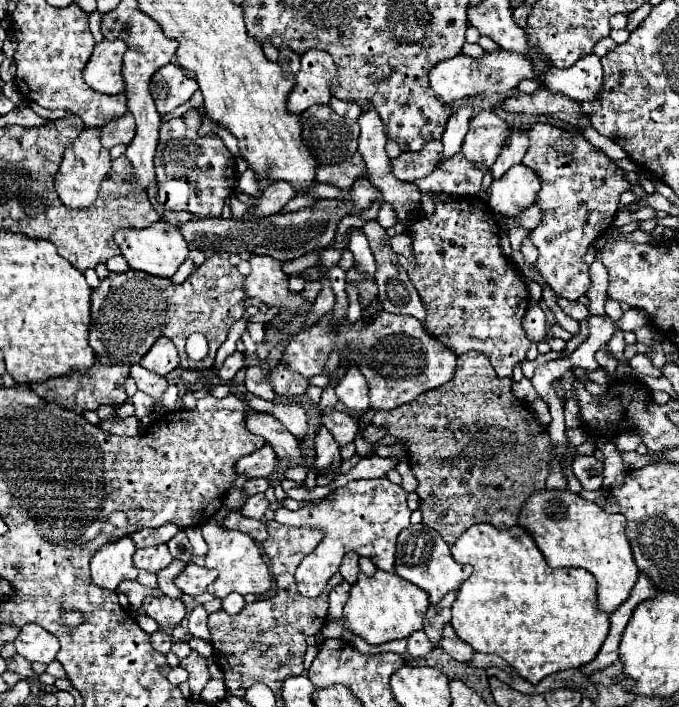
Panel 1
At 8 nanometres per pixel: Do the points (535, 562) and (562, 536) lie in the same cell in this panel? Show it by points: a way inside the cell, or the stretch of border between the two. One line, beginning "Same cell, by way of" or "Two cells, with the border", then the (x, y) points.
Two cells, with the border (518, 524), (529, 530), (529, 533), (534, 537), (535, 543), (537, 543), (537, 547), (539, 547), (547, 563), (552, 568), (580, 567), (586, 569)

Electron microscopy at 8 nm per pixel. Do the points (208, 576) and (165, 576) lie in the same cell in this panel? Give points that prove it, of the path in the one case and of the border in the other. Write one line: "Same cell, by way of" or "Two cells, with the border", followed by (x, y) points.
Two cells, with the border (184, 594), (175, 585), (174, 580), (175, 577), (178, 577), (183, 572), (187, 562)

